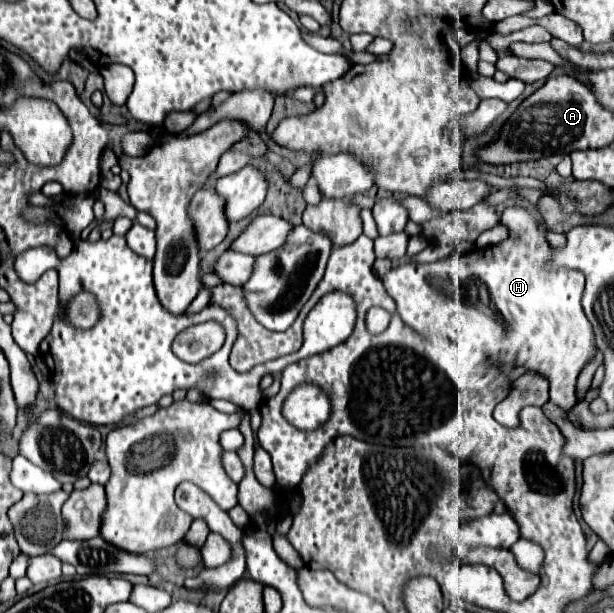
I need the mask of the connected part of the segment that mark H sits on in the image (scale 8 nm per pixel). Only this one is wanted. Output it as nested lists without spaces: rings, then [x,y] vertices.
[[[507,206],[501,214],[501,224],[509,230],[507,240],[489,248],[479,248],[477,252],[455,252],[449,258],[431,264],[405,262],[391,268],[391,272],[381,278],[383,286],[397,302],[397,312],[403,322],[421,336],[447,334],[447,338],[451,338],[449,334],[455,334],[457,326],[489,326],[489,340],[483,346],[487,360],[499,366],[525,366],[525,370],[547,376],[549,400],[569,412],[573,406],[577,376],[597,350],[593,326],[581,308],[585,276],[579,270],[545,268],[545,264],[549,264],[549,256],[553,256],[553,250],[545,238],[545,232],[539,228],[537,218],[527,208]]]

